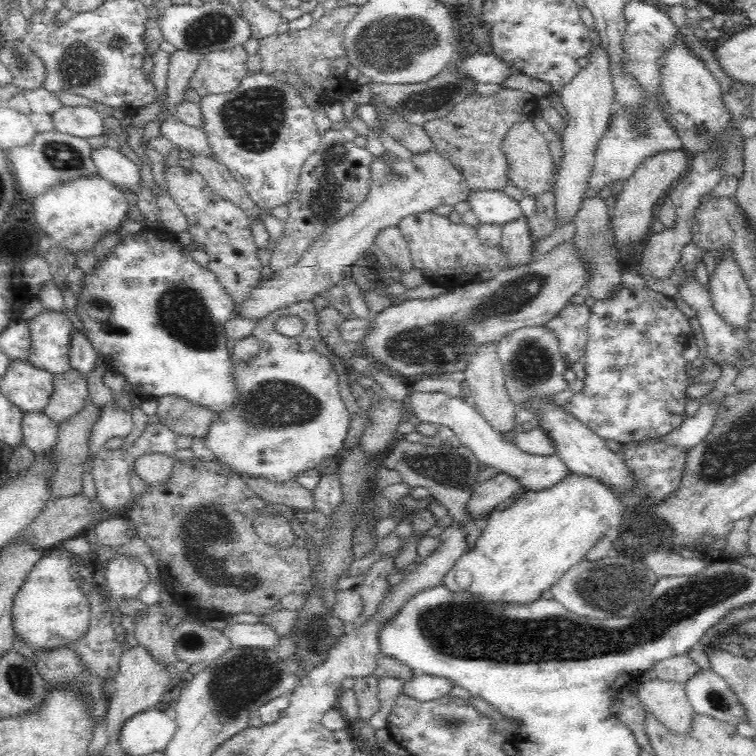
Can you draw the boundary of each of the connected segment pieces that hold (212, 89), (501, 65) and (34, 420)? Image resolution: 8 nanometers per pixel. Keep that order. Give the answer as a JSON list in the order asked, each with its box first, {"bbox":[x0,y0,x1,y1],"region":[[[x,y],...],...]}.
[{"bbox":[188,45,248,97],"region":[[[242,45],[204,54],[188,87],[196,90],[202,97],[235,89],[247,75],[248,56]]]},{"bbox":[456,53,522,84],"region":[[[494,53],[475,54],[456,67],[462,70],[464,75],[471,75],[471,78],[481,83],[502,84],[514,74],[522,73],[522,67],[504,62]]]},{"bbox":[23,413,59,455],"region":[[[23,413],[23,443],[37,455],[52,450],[59,437],[59,428],[46,413]]]}]

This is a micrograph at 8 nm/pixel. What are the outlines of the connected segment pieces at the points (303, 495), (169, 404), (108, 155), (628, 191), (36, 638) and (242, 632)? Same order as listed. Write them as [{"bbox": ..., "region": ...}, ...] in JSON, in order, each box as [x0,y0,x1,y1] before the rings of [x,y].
[{"bbox":[243,478,316,512],"region":[[[243,478],[243,480],[267,504],[285,504],[296,511],[300,508],[305,512],[316,510],[312,491],[298,484],[296,480],[290,480],[286,484],[273,484],[251,478]]]},{"bbox":[157,395,215,438],"region":[[[168,395],[158,398],[157,414],[159,423],[177,435],[199,438],[208,432],[215,416],[210,409]]]},{"bbox":[91,146,140,192],"region":[[[100,146],[91,152],[99,176],[114,183],[122,192],[130,190],[138,192],[140,188],[140,168],[134,162],[120,153],[120,150]]]},{"bbox":[610,149,691,250],"region":[[[684,149],[668,150],[646,158],[640,167],[634,171],[631,178],[624,183],[624,189],[617,197],[614,206],[614,215],[610,219],[611,233],[613,234],[613,247],[625,250],[625,247],[646,239],[652,225],[652,210],[660,198],[665,197],[664,192],[673,186],[672,182],[679,181],[690,168],[691,155]]]},{"bbox":[13,547,91,650],"region":[[[63,547],[43,551],[40,560],[25,578],[13,598],[13,631],[31,649],[54,650],[79,641],[91,625],[91,607],[79,584],[71,576],[75,567],[74,555]]]},{"bbox":[221,624,280,650],"region":[[[228,624],[221,631],[230,639],[233,647],[254,647],[262,650],[275,650],[280,636],[266,624]]]}]

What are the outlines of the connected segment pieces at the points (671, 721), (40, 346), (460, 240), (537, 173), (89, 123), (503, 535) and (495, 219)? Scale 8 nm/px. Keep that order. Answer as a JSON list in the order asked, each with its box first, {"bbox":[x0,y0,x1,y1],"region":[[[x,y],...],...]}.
[{"bbox":[637,679,693,737],"region":[[[659,679],[640,682],[637,689],[644,712],[656,715],[656,719],[676,737],[690,737],[693,706],[689,703],[685,684]]]},{"bbox":[27,309,74,373],"region":[[[44,309],[27,323],[31,336],[27,360],[49,373],[66,373],[71,368],[69,350],[74,334],[68,317],[62,311]]]},{"bbox":[397,211,506,289],"region":[[[428,211],[401,218],[397,228],[408,244],[414,266],[422,270],[426,280],[433,285],[453,289],[476,280],[484,270],[495,274],[501,268],[506,268],[500,244],[493,248],[485,246],[478,240],[476,227],[464,222],[456,224],[446,216]]]},{"bbox":[501,119,557,197],"region":[[[522,119],[514,123],[502,139],[501,153],[509,166],[509,181],[522,190],[523,195],[540,197],[544,192],[551,191],[557,181],[555,165],[548,148],[548,139],[548,136],[536,130],[532,119]]]},{"bbox":[51,106,104,139],"region":[[[62,106],[51,115],[55,130],[82,139],[104,134],[100,114],[88,106]]]},{"bbox":[442,473,624,606],"region":[[[578,473],[567,474],[559,483],[556,483],[550,488],[545,488],[537,491],[528,491],[522,495],[517,501],[512,503],[504,510],[494,509],[489,516],[489,519],[483,523],[483,527],[476,542],[473,543],[472,550],[466,551],[444,575],[442,586],[445,586],[449,593],[457,595],[468,595],[474,601],[481,603],[496,604],[502,606],[528,605],[532,602],[539,601],[542,594],[551,590],[552,586],[559,582],[559,578],[567,572],[571,566],[584,559],[585,554],[590,552],[590,548],[609,531],[619,531],[624,526],[623,508],[619,506],[616,496],[609,488],[599,484],[596,480],[589,480],[586,476],[580,476]]]},{"bbox":[467,190,522,225],"region":[[[490,190],[487,193],[470,193],[467,201],[481,223],[504,225],[522,218],[518,201],[503,191]]]}]

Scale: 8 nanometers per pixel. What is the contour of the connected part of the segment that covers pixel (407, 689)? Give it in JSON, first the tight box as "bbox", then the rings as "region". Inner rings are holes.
{"bbox":[401,674,455,702],"region":[[[416,674],[412,679],[404,681],[401,692],[420,702],[426,702],[450,694],[455,685],[455,682],[450,682],[443,676]]]}

